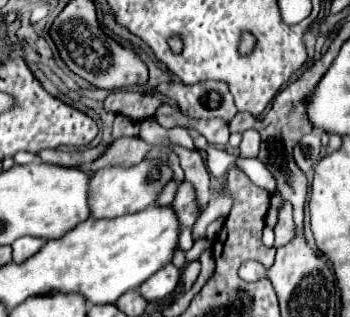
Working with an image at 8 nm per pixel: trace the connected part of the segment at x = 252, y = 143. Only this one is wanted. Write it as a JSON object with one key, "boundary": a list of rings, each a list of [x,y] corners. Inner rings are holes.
{"boundary":[[[257,130],[243,132],[243,142],[239,146],[239,156],[241,158],[253,158],[253,156],[257,156],[259,144],[261,144],[261,136],[259,136]]]}

